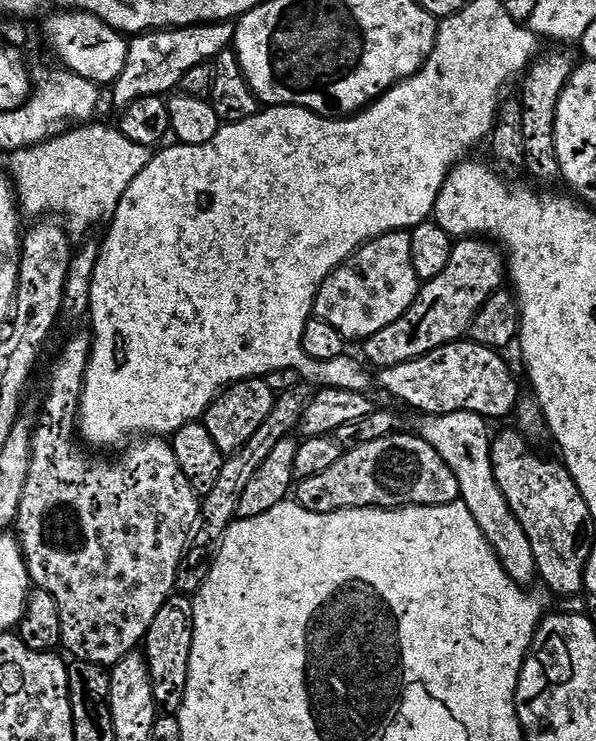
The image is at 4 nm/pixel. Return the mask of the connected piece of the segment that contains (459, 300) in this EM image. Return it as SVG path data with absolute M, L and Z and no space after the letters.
M460 238L453 243L446 270L421 287L412 308L406 310L398 322L363 341L364 356L373 364L373 369L410 362L444 344L457 343L467 333L474 314L478 314L481 306L501 287L500 278L502 280L506 274L501 253L499 256L491 246L480 238Z

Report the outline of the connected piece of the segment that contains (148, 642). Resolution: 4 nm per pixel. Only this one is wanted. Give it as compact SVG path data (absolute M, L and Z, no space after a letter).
M176 594L168 599L162 610L158 610L158 614L154 614L154 622L150 622L148 633L142 641L142 651L148 664L149 680L152 683L157 709L179 709L186 690L191 645L192 600L183 600Z

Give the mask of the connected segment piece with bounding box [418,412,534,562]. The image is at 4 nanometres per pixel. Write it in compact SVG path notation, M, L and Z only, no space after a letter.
M455 412L445 416L424 416L421 419L418 435L446 462L446 466L454 474L460 491L459 503L470 510L478 530L482 532L488 545L492 547L497 559L501 562L507 560L525 560L531 562L534 550L530 550L530 540L518 522L516 515L510 510L504 495L496 485L492 473L492 442L493 437L488 436L489 421L478 414L469 412Z

